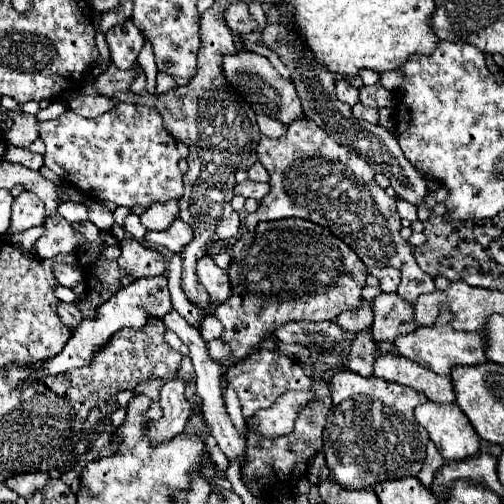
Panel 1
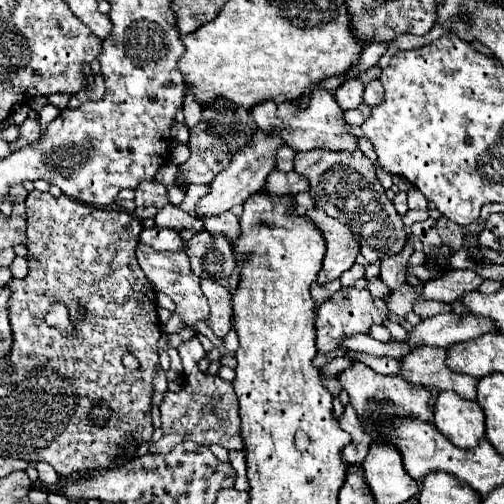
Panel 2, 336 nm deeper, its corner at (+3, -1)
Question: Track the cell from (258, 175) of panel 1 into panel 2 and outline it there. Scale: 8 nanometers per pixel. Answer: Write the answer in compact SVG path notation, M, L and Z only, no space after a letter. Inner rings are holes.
M282 146L280 150L276 150L276 166L274 170L282 170L282 172L290 172L294 166L294 150L288 146Z

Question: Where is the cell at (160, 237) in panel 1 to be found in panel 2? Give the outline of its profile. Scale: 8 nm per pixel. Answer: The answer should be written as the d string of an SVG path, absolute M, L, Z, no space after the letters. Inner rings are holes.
M174 204L164 206L164 208L156 214L154 222L156 222L156 226L160 226L160 228L176 230L184 242L188 242L194 234L198 234L200 230L204 230L204 224L202 224L200 218L196 218L196 216L192 216L192 214L184 212L184 210L180 210L180 208L174 206Z

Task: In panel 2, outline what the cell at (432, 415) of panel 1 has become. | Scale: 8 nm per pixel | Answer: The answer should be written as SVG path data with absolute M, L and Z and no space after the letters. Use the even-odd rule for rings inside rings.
M440 392L434 406L434 426L458 448L474 448L484 438L484 412L474 400Z

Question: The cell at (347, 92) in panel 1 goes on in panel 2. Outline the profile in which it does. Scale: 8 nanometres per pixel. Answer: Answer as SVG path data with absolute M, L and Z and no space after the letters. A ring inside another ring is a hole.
M350 78L334 92L334 98L342 110L352 110L362 102L362 92L364 92L364 86L356 78Z

